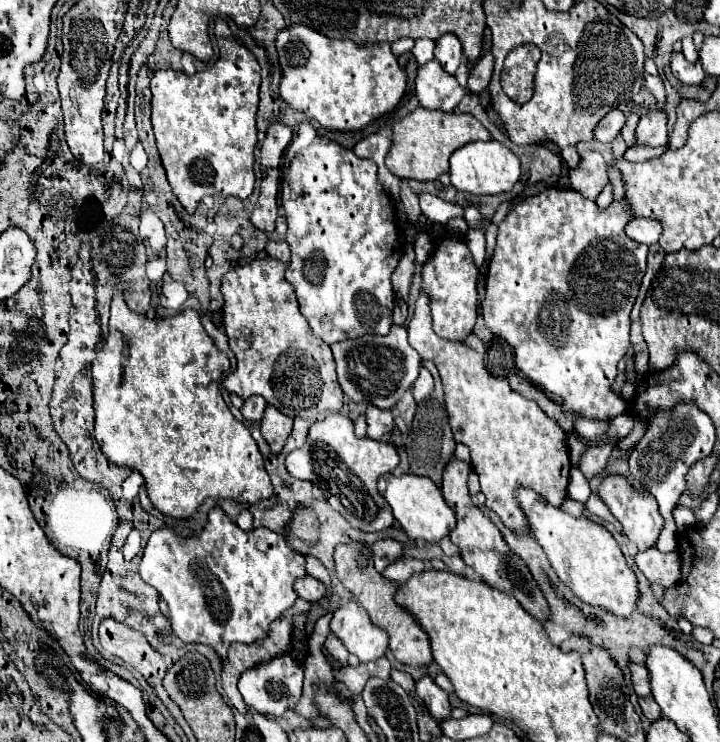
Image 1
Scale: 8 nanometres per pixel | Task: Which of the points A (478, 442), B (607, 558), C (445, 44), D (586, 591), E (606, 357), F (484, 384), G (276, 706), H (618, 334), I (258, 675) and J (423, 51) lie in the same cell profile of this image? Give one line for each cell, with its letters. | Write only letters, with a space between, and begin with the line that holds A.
A F
B D
C
E H
G I
J

